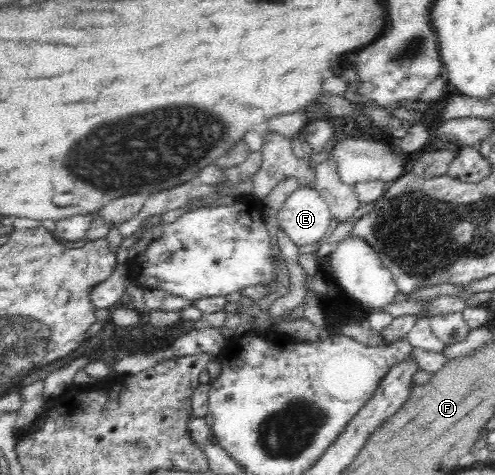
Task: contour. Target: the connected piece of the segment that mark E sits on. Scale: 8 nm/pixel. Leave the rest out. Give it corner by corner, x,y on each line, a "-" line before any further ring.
300,187
282,203
277,221
283,233
298,247
315,245
331,232
331,214
313,187

